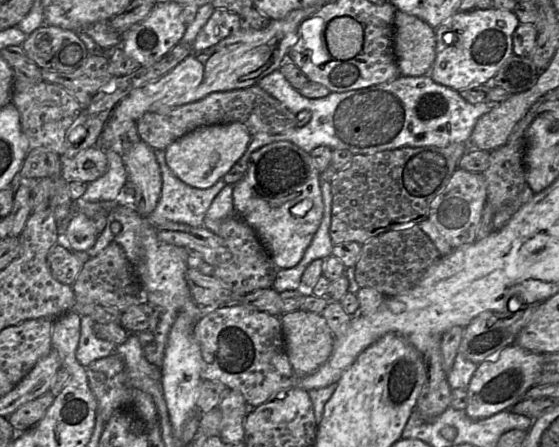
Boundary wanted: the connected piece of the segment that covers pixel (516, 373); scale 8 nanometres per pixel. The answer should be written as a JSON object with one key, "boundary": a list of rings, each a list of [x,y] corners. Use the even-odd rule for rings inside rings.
{"boundary":[[[516,343],[487,357],[478,367],[468,385],[468,404],[464,409],[472,419],[488,418],[510,409],[519,402],[527,390],[535,385],[543,372],[541,354],[527,350]]]}

